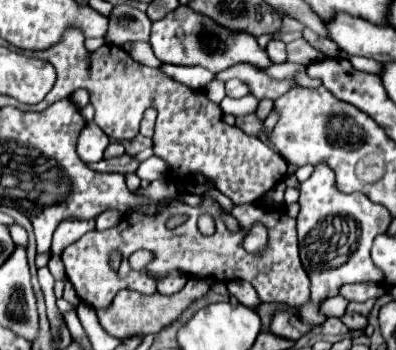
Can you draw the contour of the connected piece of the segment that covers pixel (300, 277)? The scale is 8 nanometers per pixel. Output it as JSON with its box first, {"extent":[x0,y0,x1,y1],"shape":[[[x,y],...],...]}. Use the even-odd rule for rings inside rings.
{"extent":[61,198,311,310],"shape":[[[203,198],[203,204],[193,208],[187,204],[169,204],[169,208],[161,208],[157,216],[137,216],[137,212],[123,216],[121,222],[115,228],[109,230],[91,230],[71,246],[67,246],[61,254],[65,262],[65,272],[75,286],[79,298],[93,306],[95,310],[105,310],[111,306],[115,294],[123,288],[127,290],[137,290],[141,294],[155,294],[157,292],[157,282],[149,276],[149,272],[157,274],[161,280],[163,276],[171,272],[181,272],[187,276],[199,276],[207,278],[213,276],[211,280],[215,282],[229,282],[229,280],[247,280],[253,284],[257,290],[261,302],[277,302],[277,304],[287,304],[287,306],[301,306],[307,304],[311,298],[311,286],[309,286],[309,276],[299,260],[299,250],[297,250],[297,232],[295,232],[295,220],[287,216],[285,208],[279,208],[279,212],[263,204],[243,204],[233,208],[233,216],[241,222],[243,230],[233,234],[225,228],[225,224],[219,218],[221,206],[211,200]],[[179,212],[191,212],[183,224],[177,228],[167,228],[167,220],[173,218]],[[203,212],[213,212],[215,220],[215,234],[213,236],[203,236],[197,228],[197,218]],[[255,222],[261,222],[269,230],[269,248],[263,256],[253,256],[245,252],[243,240],[249,228],[253,228]],[[147,248],[155,252],[155,262],[149,264],[147,272],[135,272],[129,268],[127,258],[135,252]],[[119,252],[121,254],[121,264],[115,270],[111,266],[111,256]]]}

